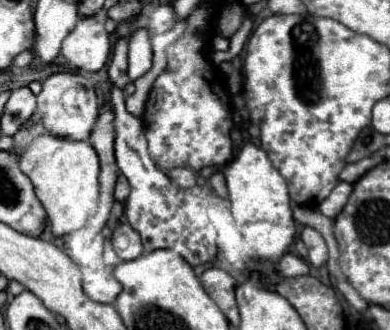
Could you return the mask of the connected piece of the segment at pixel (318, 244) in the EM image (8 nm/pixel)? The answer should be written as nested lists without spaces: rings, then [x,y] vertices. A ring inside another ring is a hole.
[[[305,227],[301,231],[301,239],[309,249],[309,263],[315,265],[315,267],[325,265],[327,263],[327,247],[325,247],[325,241],[323,241],[321,233],[317,233],[311,227]]]

